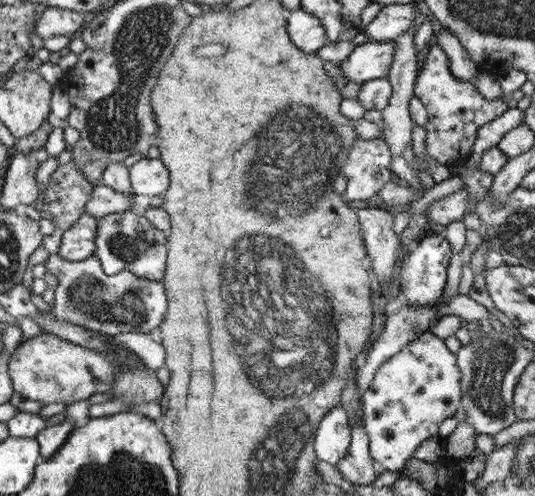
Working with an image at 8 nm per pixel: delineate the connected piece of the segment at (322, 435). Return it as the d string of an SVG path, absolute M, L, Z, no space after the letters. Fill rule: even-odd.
M339 405L321 418L314 441L319 460L334 465L346 457L351 443L351 425L350 416Z

